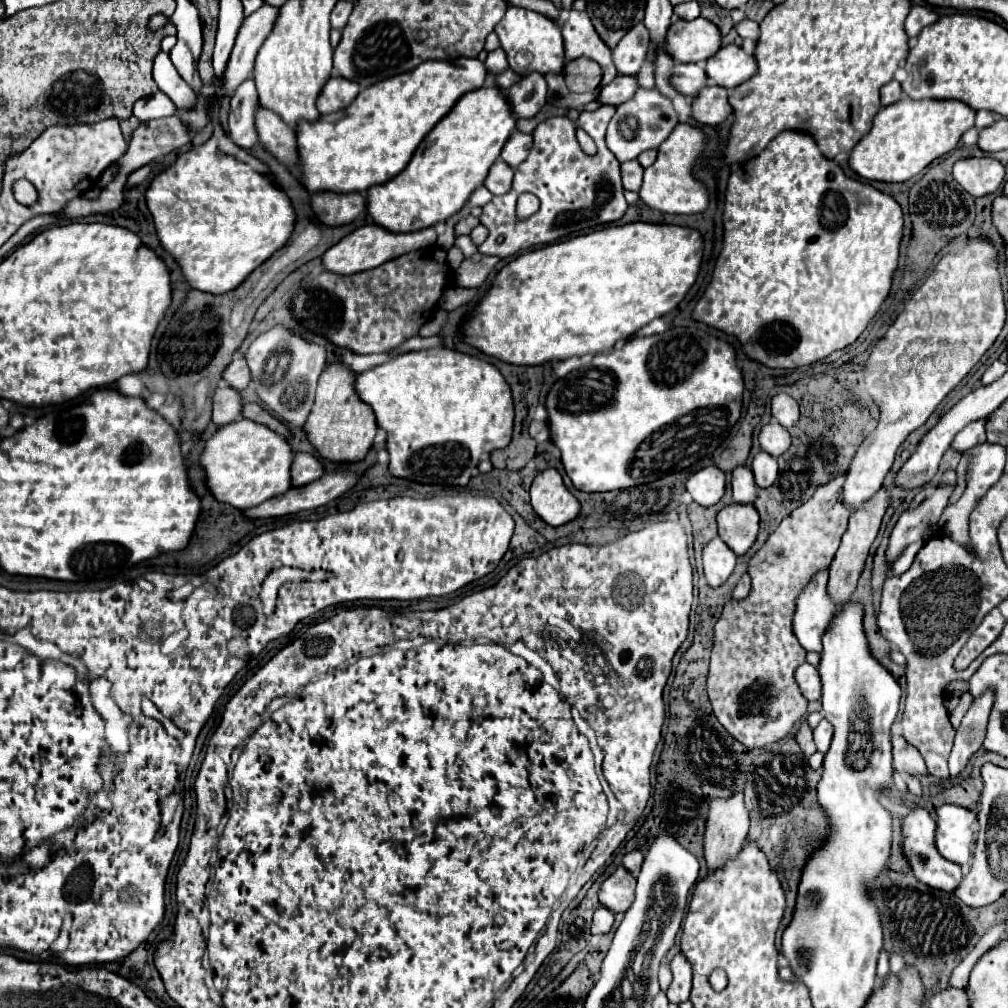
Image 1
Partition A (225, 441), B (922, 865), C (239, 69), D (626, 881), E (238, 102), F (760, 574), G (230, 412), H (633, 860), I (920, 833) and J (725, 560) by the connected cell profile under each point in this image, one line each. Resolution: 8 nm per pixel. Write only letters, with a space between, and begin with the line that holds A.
A
B I
C
D
E
F
G
H
J

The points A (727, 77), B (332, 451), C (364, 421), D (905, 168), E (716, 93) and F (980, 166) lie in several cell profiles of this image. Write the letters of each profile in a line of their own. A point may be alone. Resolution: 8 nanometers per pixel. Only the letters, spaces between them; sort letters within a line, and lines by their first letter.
A
B C
D
E
F

